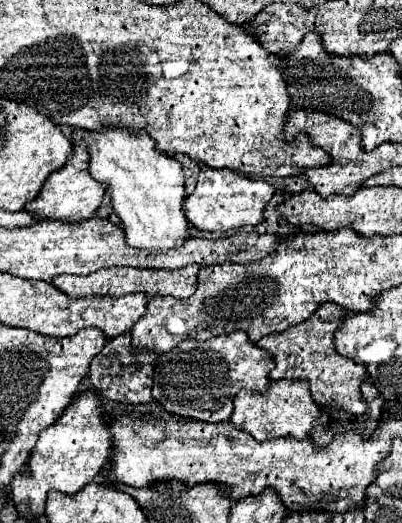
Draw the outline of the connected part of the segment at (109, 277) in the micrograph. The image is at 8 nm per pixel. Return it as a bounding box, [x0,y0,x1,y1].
[51,264,199,298]

